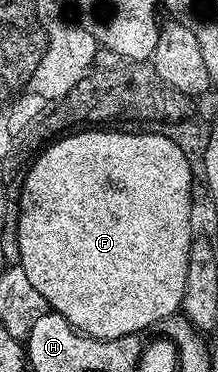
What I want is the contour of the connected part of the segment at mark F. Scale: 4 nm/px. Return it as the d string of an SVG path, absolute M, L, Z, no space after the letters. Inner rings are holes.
M78 129L73 133L63 134L61 137L55 138L49 145L38 155L38 160L30 167L30 172L25 172L22 180L21 191L16 200L16 212L18 214L18 239L20 247L19 264L24 269L24 273L28 273L28 281L32 281L32 289L40 292L40 297L44 297L47 308L55 315L62 315L84 335L91 335L93 339L119 339L125 335L138 335L151 327L157 328L160 321L177 316L182 306L182 298L184 297L184 281L188 277L188 261L190 260L190 244L196 238L194 232L194 215L190 212L190 186L196 183L195 177L190 172L190 158L184 153L184 149L180 149L180 145L176 145L176 141L168 141L165 133L153 135L150 129Z

